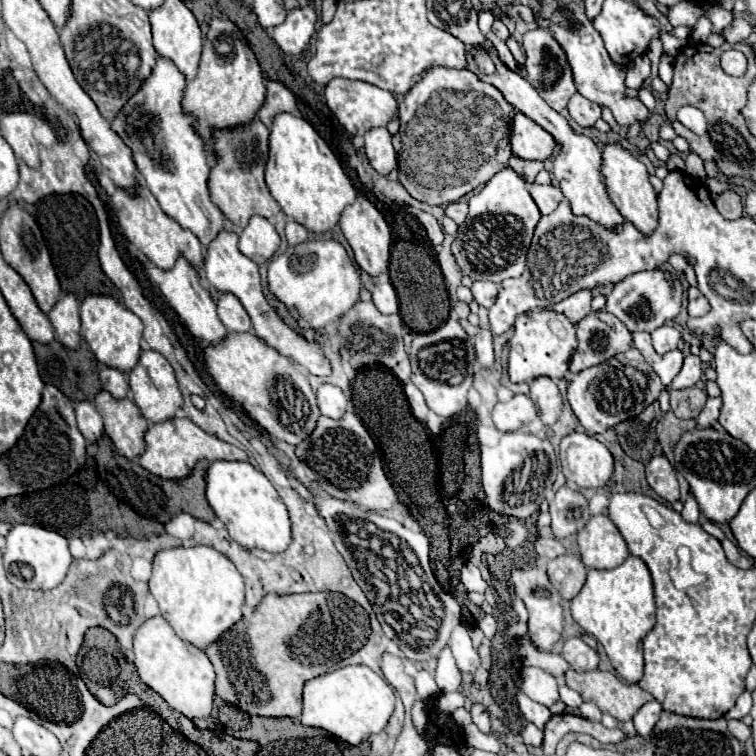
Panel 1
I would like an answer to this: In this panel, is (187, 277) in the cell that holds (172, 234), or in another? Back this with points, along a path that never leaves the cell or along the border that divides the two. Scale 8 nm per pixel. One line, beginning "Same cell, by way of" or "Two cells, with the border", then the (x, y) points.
Two cells, with the border (142, 257), (146, 257), (154, 266), (167, 271), (174, 269), (178, 258), (182, 257), (188, 261), (190, 266), (200, 270)

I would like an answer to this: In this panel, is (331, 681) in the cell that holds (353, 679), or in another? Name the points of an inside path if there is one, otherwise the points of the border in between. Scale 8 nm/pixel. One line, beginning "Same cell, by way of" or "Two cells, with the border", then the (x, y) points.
Same cell, by way of (343, 685)

